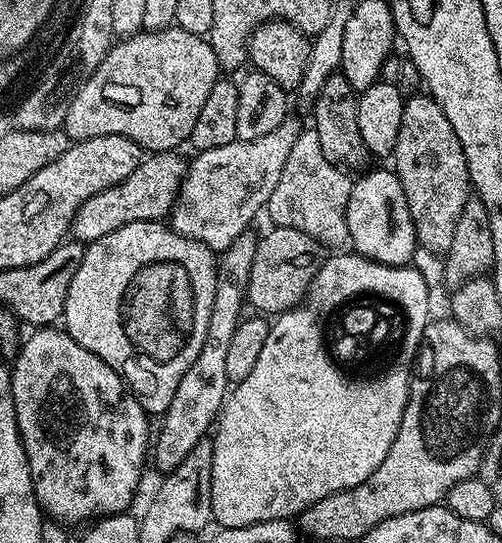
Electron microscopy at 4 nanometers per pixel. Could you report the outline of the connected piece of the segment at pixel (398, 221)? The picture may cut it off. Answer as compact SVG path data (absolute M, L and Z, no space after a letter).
M388 169L388 171L367 171L363 172L365 175L360 180L357 178L353 182L350 189L350 201L346 205L346 213L344 214L351 250L357 255L382 265L403 267L411 264L412 255L416 252L418 244L414 221L410 217L410 205L406 205L406 193L402 193L400 178L392 169Z

